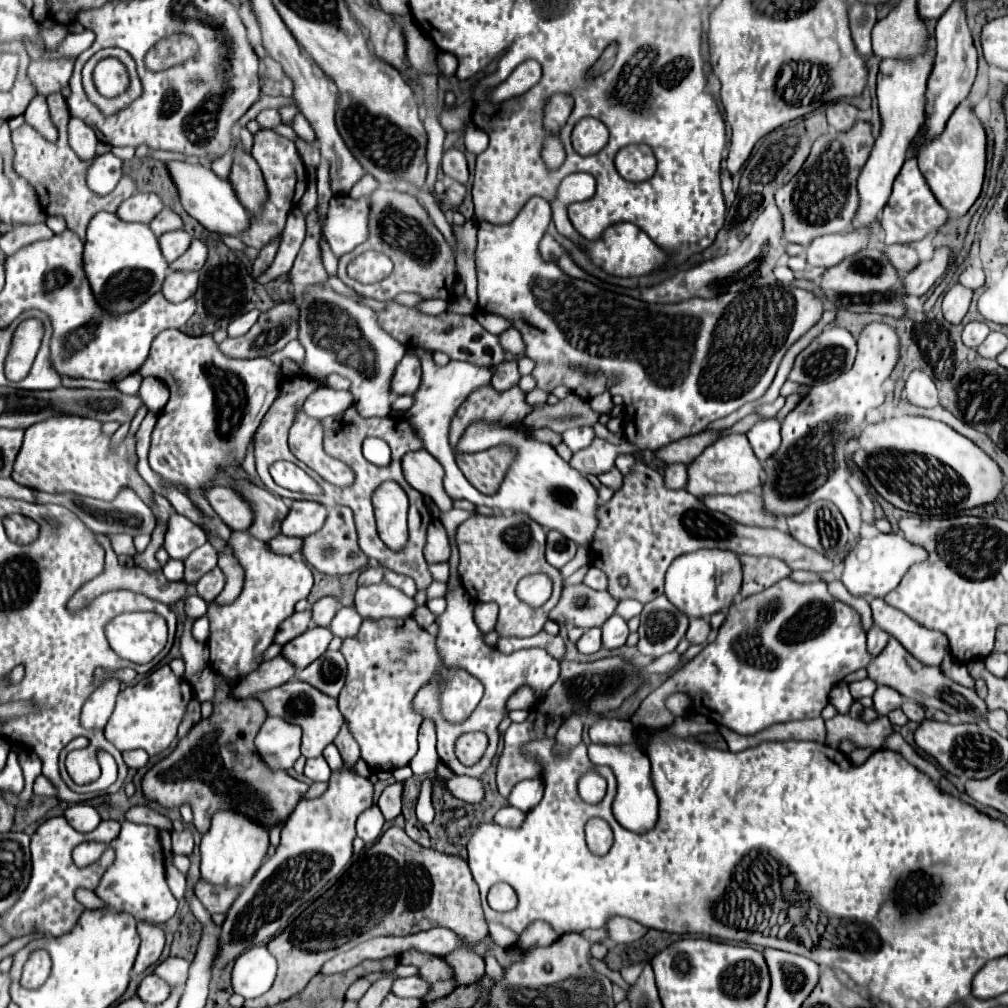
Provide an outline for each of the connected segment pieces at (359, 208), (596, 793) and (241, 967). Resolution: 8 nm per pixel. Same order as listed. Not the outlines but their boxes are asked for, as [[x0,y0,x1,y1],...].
[[322,194,370,258],[578,770,607,804],[232,946,278,998]]

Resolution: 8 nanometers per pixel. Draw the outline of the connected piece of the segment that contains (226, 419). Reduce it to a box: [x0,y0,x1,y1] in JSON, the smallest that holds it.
[138,330,282,516]

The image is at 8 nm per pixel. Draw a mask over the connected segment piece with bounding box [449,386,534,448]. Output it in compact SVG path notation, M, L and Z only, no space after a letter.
M518 386L504 392L482 388L474 392L474 396L468 396L462 410L458 410L458 416L454 416L454 424L450 424L449 443L451 447L456 447L464 428L472 420L486 418L500 424L510 424L524 420L532 410L534 406L526 402L526 392L522 392Z

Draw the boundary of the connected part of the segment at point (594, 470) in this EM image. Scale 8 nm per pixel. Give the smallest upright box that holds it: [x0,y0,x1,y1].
[570,438,640,474]

